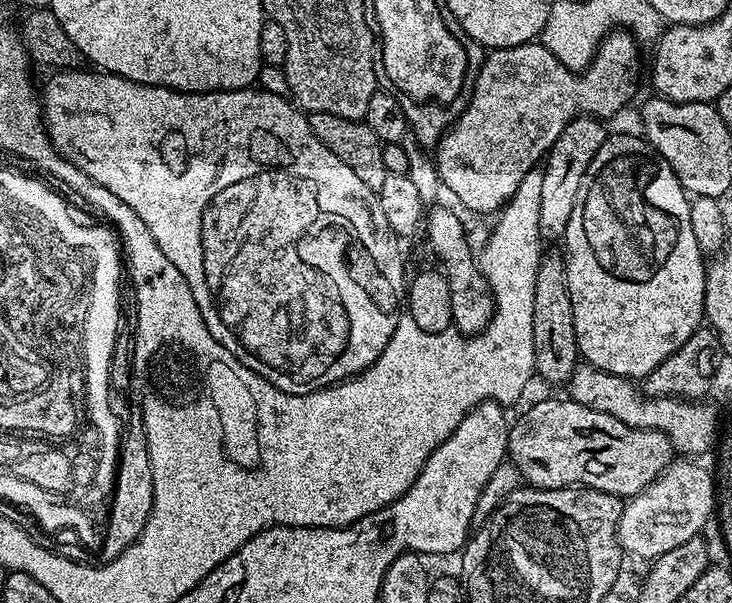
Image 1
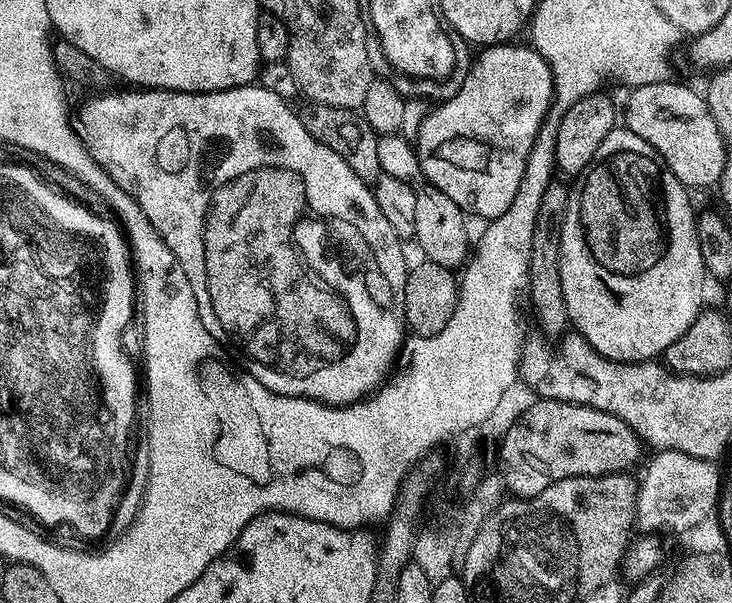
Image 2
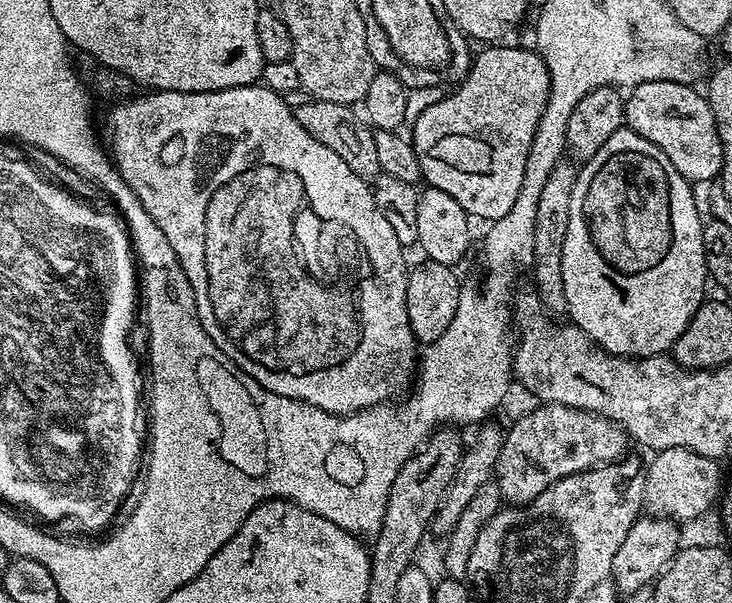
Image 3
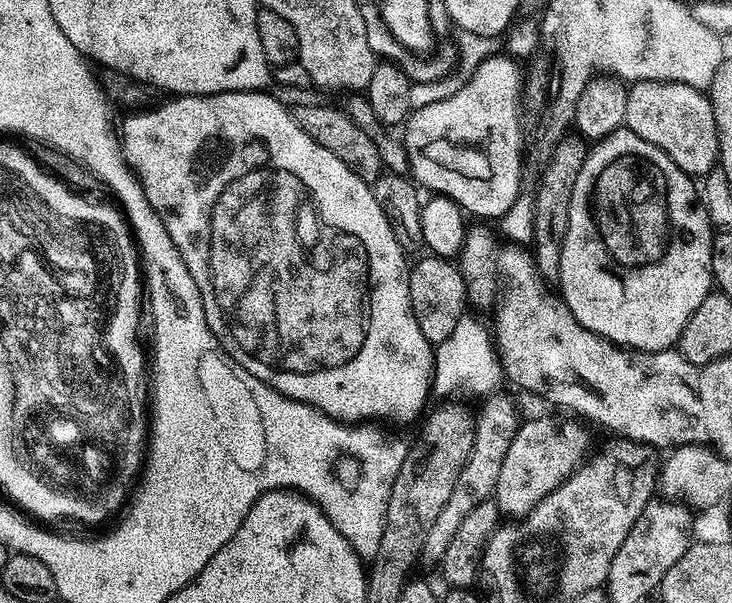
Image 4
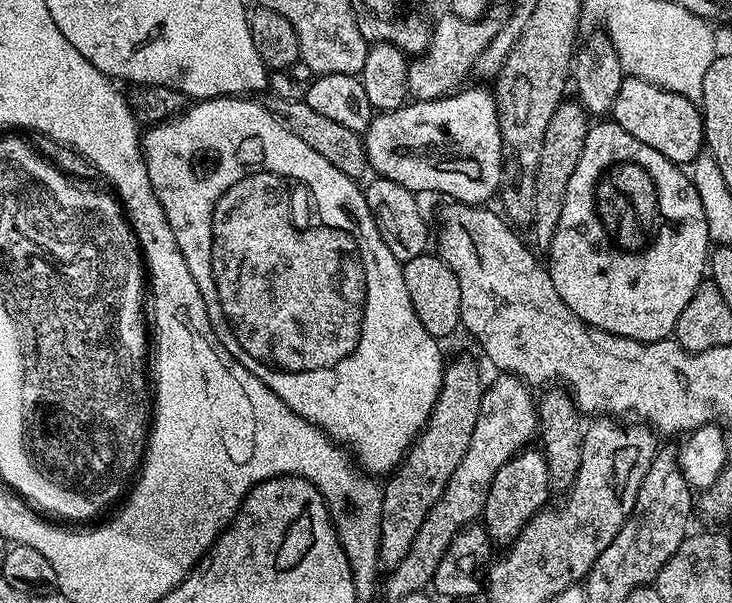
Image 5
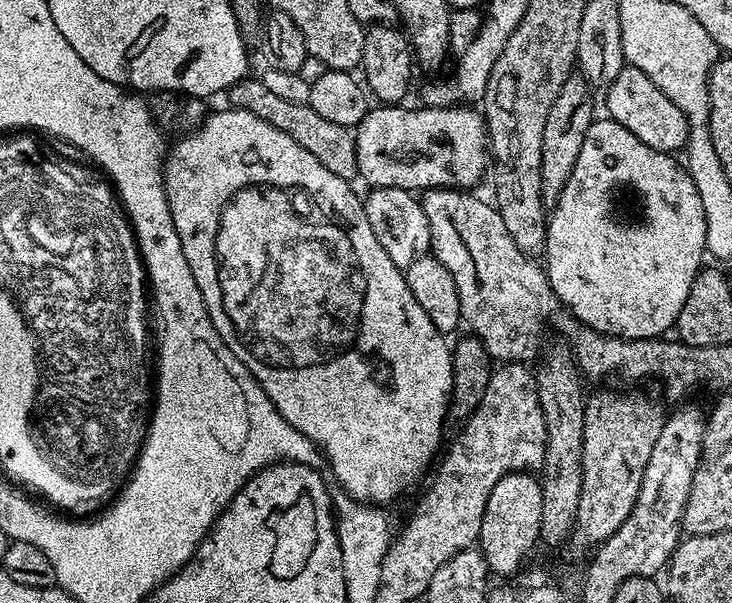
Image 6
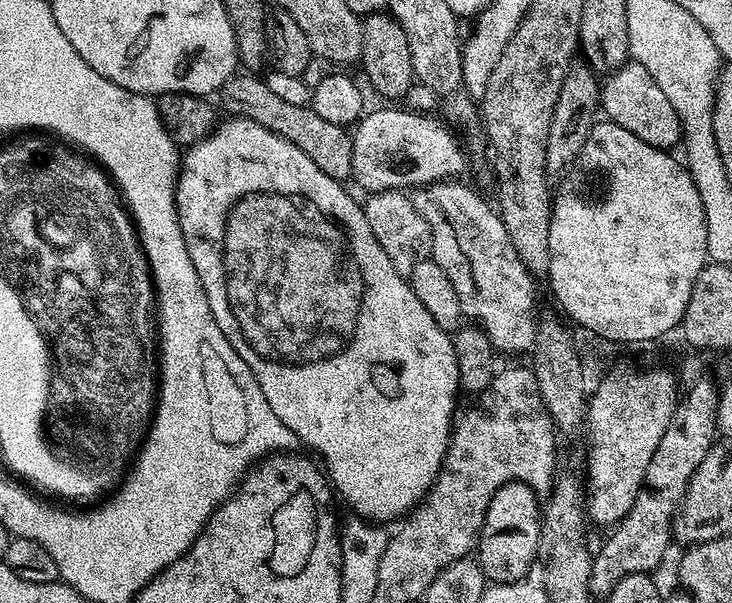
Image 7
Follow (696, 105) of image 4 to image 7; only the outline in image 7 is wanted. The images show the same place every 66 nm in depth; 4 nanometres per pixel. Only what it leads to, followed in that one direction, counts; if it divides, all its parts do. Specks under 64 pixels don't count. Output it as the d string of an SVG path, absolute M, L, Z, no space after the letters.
M629 62L616 71L607 73L600 90L600 108L603 115L604 112L608 115L605 117L611 123L622 126L622 130L630 130L630 134L642 138L642 142L650 146L672 150L675 149L675 144L677 147L681 143L678 114L674 106L670 106L666 94L662 94L658 82L654 82L646 66Z

